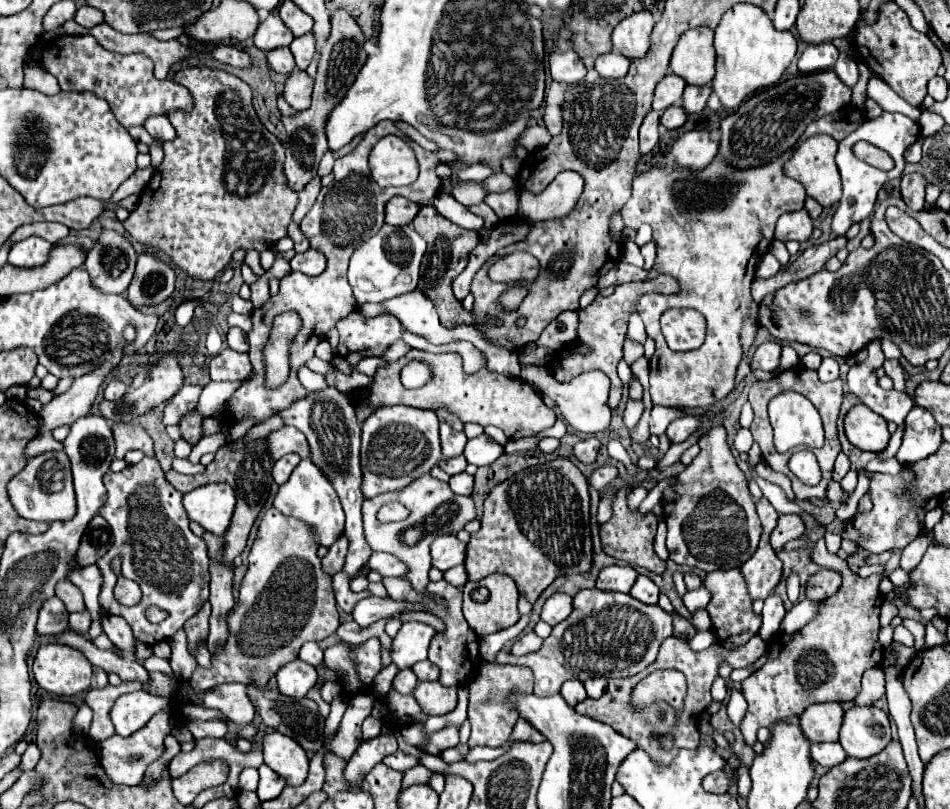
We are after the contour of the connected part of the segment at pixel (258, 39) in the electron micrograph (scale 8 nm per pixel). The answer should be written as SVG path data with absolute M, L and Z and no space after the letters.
M269 14L269 18L265 22L259 24L253 40L255 46L259 50L273 50L273 48L281 48L281 46L289 46L293 42L293 34L289 32L289 28L281 22L281 18L277 14Z

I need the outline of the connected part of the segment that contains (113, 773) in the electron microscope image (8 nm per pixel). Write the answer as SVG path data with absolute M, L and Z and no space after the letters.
M159 712L157 716L153 716L153 720L149 720L149 724L145 728L141 728L141 732L135 732L127 738L114 734L109 740L99 742L97 754L101 754L101 764L103 764L105 772L109 774L109 778L115 784L125 784L127 786L139 784L147 770L147 766L151 762L155 762L159 756L163 756L163 752L165 752L163 738L171 732L171 728L173 728L173 722L171 722L169 714Z

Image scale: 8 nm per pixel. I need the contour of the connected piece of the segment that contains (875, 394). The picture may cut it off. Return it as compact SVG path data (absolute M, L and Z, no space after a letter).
M851 366L847 374L847 386L865 406L881 414L887 422L895 422L899 428L905 426L905 416L913 408L911 396L907 392L879 388L873 366Z

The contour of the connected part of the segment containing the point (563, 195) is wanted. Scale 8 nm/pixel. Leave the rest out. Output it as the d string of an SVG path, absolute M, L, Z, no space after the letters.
M561 172L541 194L519 194L519 216L529 216L529 222L557 220L567 216L583 192L583 180L577 172Z

